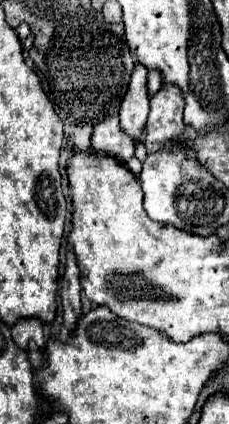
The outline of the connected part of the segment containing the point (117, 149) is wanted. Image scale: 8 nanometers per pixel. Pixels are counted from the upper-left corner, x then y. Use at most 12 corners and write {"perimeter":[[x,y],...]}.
{"perimeter":[[119,116],[95,126],[91,150],[125,162],[135,142],[121,132]]}

